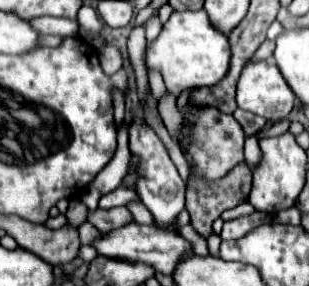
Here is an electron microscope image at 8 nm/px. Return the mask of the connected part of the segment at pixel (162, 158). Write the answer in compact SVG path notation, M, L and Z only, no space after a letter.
M133 118L129 124L129 150L141 158L139 166L139 180L135 184L135 192L141 196L143 204L151 210L155 220L165 226L171 224L177 214L185 208L185 182L181 180L175 164L171 162L163 142L155 134L155 130L149 126L145 118Z

